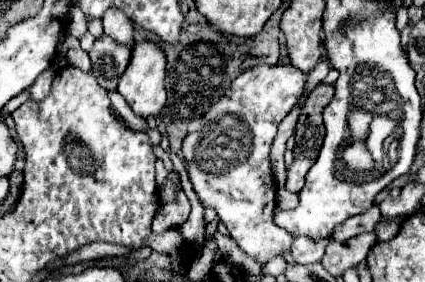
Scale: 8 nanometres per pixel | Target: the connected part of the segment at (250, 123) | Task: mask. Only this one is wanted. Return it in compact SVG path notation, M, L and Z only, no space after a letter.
M254 66L246 72L242 72L228 92L222 96L220 102L216 102L210 112L204 116L206 124L202 130L192 132L184 140L184 158L188 160L188 178L198 192L198 198L204 206L212 206L224 226L230 230L230 236L236 240L236 244L252 256L260 266L268 264L274 256L282 256L290 252L290 246L294 242L294 236L286 232L284 228L274 224L274 210L276 210L276 188L270 168L270 146L276 136L278 124L286 118L286 114L292 110L292 106L298 102L302 90L306 84L306 76L292 66Z

